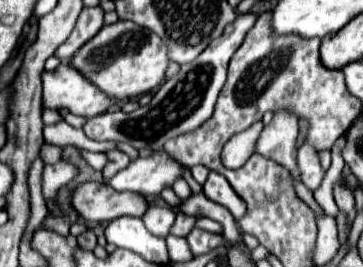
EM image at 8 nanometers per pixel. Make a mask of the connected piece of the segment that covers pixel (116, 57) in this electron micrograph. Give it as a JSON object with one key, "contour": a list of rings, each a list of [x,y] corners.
{"contour":[[[119,20],[111,26],[103,26],[91,42],[83,44],[79,52],[71,58],[71,64],[95,86],[101,86],[105,94],[113,94],[113,98],[133,98],[147,94],[161,86],[165,80],[165,72],[169,66],[167,44],[151,30],[135,26],[135,22]]]}

